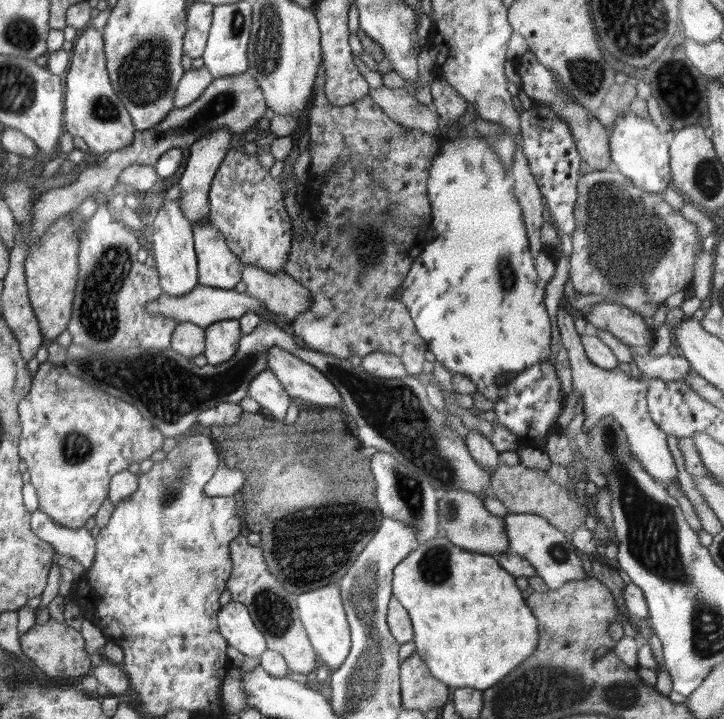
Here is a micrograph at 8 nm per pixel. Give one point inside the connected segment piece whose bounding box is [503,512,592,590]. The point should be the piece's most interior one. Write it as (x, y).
(549, 551)

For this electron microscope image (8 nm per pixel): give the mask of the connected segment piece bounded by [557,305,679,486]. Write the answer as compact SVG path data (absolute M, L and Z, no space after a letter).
M560 305L557 313L562 344L567 350L570 368L572 369L573 388L575 394L582 398L583 402L584 422L582 429L588 433L590 427L596 425L604 415L612 415L622 425L622 429L626 431L630 451L642 463L646 472L666 486L670 484L678 486L678 470L672 453L668 449L667 434L652 420L648 410L646 400L647 377L640 374L640 378L633 378L628 376L626 372L622 372L620 368L607 371L604 367L592 363L586 355L586 351L584 351L581 335L574 329L572 314L566 309L565 305Z

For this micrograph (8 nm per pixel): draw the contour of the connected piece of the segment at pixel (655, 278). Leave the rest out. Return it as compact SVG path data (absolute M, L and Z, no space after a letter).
M614 168L581 174L577 182L577 200L574 206L576 229L572 236L570 280L583 295L599 294L601 302L618 298L622 305L642 315L649 322L668 296L683 290L691 295L694 279L694 257L700 251L696 224L688 222L682 212L676 212L661 194L646 192L634 186L630 179Z

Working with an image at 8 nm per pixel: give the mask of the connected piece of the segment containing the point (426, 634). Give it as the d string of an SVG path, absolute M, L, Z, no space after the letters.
M436 537L424 544L417 545L402 562L396 565L393 571L393 598L406 608L413 624L413 642L416 645L416 653L422 657L430 670L430 674L446 684L450 690L457 688L476 688L484 691L487 688L498 684L504 676L508 676L516 666L520 666L526 658L530 658L536 650L539 642L538 621L533 614L533 610L526 605L525 594L518 589L515 584L515 577L512 577L500 564L496 557L484 553L475 553L466 549L454 546L446 537Z

